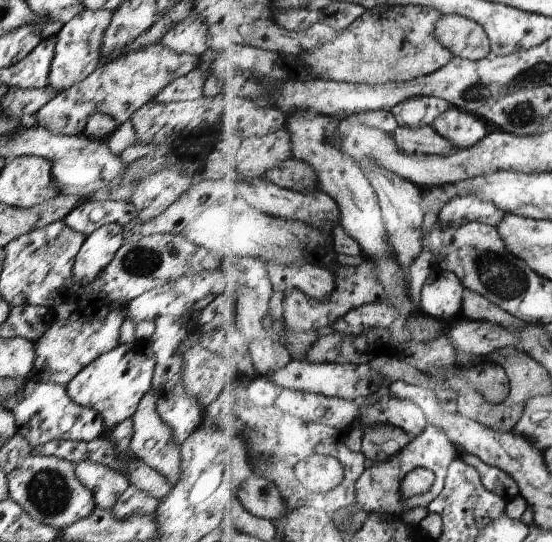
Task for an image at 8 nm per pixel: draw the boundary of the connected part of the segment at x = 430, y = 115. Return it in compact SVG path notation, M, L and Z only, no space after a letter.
M425 96L403 100L392 112L400 126L420 128L432 126L451 107L444 99Z

